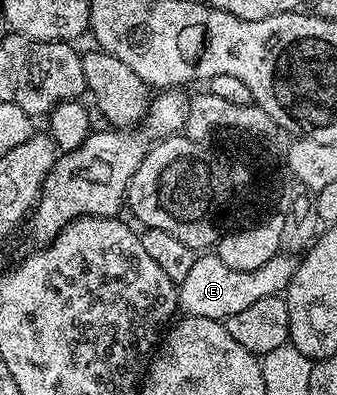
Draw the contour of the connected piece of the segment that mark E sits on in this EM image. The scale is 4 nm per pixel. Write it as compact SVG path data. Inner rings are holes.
M279 252L268 263L253 271L235 271L225 265L217 255L198 255L192 263L192 271L178 285L178 307L187 317L203 317L226 322L232 315L252 307L259 299L268 299L285 294L292 275L296 275L299 258Z

